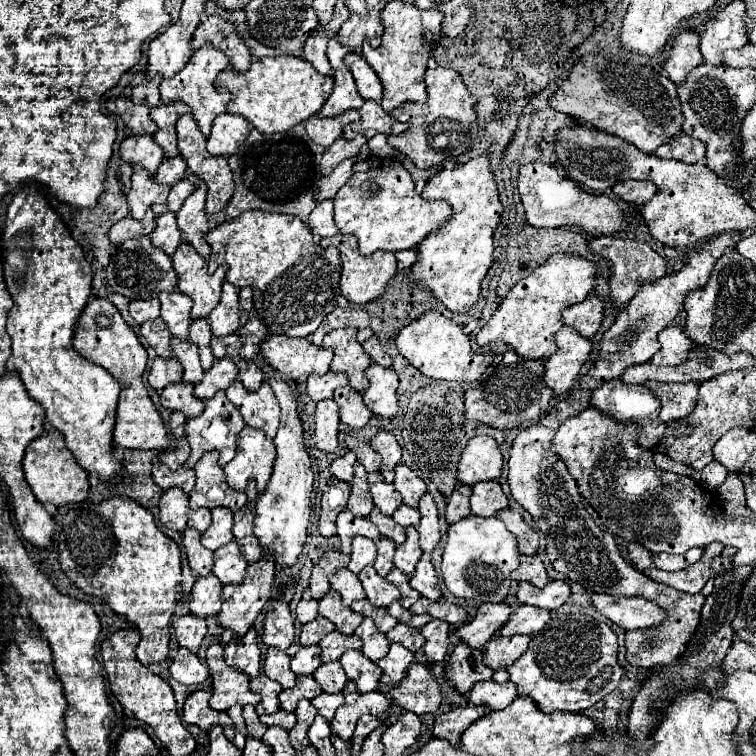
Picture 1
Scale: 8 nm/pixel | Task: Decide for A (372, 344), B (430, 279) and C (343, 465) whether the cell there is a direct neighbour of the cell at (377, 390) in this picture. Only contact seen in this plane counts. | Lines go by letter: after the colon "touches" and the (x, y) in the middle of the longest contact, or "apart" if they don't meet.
A: touches (381, 365)
B: apart
C: apart

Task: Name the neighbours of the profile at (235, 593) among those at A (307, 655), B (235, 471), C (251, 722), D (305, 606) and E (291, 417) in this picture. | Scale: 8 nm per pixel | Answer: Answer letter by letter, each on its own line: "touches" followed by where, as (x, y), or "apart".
A: apart
B: apart
C: apart
D: apart
E: touches (273, 559)

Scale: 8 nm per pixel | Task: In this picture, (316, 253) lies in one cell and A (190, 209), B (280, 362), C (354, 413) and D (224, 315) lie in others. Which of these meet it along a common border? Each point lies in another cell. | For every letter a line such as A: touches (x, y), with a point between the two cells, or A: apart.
A: touches (207, 244)
B: touches (289, 336)
C: apart
D: touches (232, 284)

